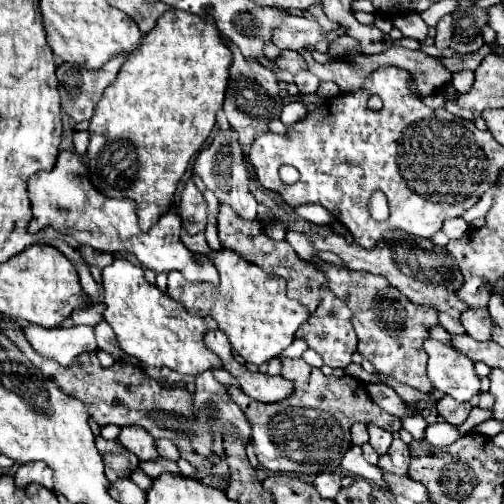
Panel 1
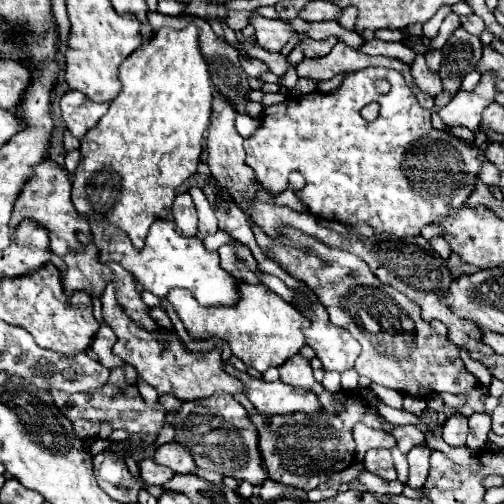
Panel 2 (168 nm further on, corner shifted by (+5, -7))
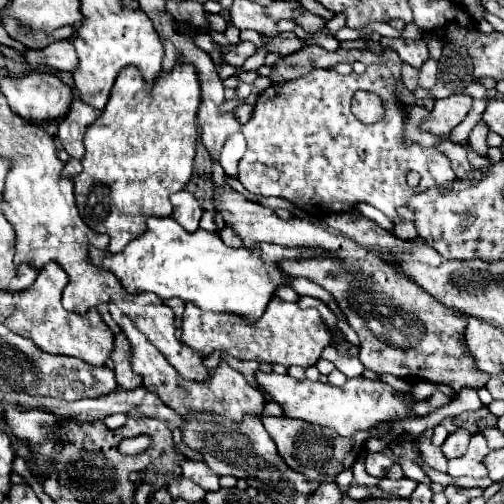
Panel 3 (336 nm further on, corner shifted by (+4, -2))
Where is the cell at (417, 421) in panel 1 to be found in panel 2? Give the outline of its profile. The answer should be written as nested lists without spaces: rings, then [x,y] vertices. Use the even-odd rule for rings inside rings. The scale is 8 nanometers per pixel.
[[[416,446],[408,454],[408,464],[410,464],[410,474],[408,474],[408,486],[414,490],[422,490],[428,470],[430,470],[430,448],[426,446]]]

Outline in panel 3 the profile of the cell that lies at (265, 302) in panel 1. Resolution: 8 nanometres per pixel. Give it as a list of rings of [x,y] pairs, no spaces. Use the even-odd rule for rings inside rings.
[[[273,295],[265,313],[253,323],[233,313],[205,313],[193,303],[187,303],[183,313],[181,341],[201,355],[209,355],[211,351],[227,351],[237,359],[281,363],[285,367],[311,367],[319,361],[323,347],[331,343],[331,333],[323,325],[323,319],[317,309],[299,309],[295,303],[281,301]]]

